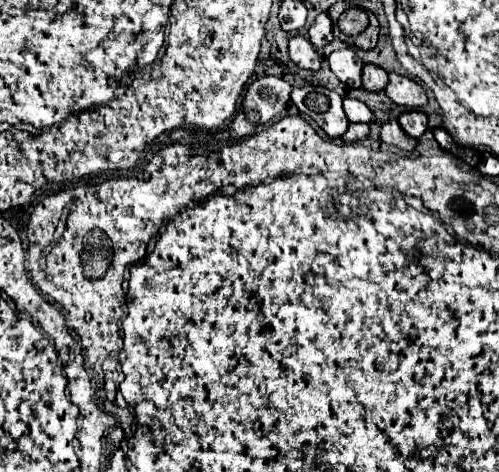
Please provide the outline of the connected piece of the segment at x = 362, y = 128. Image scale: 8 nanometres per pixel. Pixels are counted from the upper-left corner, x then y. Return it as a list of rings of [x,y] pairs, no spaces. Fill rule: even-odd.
[[[349,124],[345,136],[341,136],[345,142],[355,142],[355,140],[365,140],[369,136],[369,124]]]

